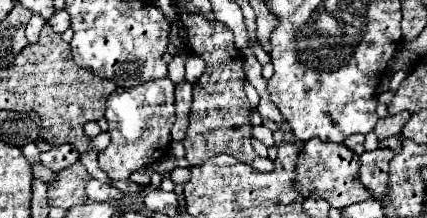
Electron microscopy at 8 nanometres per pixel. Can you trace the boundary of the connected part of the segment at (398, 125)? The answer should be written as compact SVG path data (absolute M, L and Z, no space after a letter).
M403 111L399 115L389 115L385 119L379 119L379 123L375 125L375 133L379 137L379 141L387 139L387 137L393 137L393 135L399 135L403 125L409 121L411 113L409 111Z

